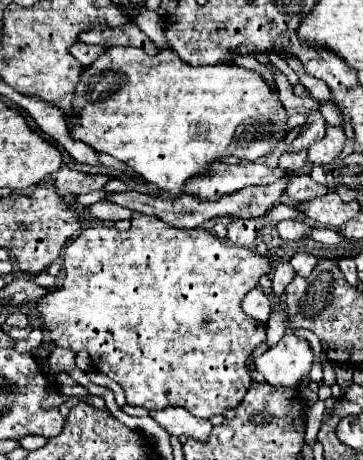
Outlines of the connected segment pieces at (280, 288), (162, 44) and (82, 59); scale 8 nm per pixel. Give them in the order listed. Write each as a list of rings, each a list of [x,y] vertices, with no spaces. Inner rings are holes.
[[[282,262],[274,268],[274,272],[272,272],[273,302],[278,304],[279,298],[284,294],[286,286],[292,282],[294,276],[296,276],[296,272],[290,266],[290,262]]]
[[[146,8],[146,10],[144,10],[142,14],[138,14],[134,20],[136,20],[136,26],[138,26],[142,32],[148,34],[148,38],[154,42],[154,46],[156,46],[158,50],[168,48],[168,42],[166,42],[164,32],[162,32],[162,18],[158,16],[156,10],[148,10],[148,8]]]
[[[78,42],[78,44],[74,44],[72,48],[70,48],[70,54],[86,68],[88,64],[92,64],[94,60],[98,60],[102,54],[104,54],[104,50],[106,48],[100,48],[100,46],[90,46],[90,44],[82,44],[82,42]]]

